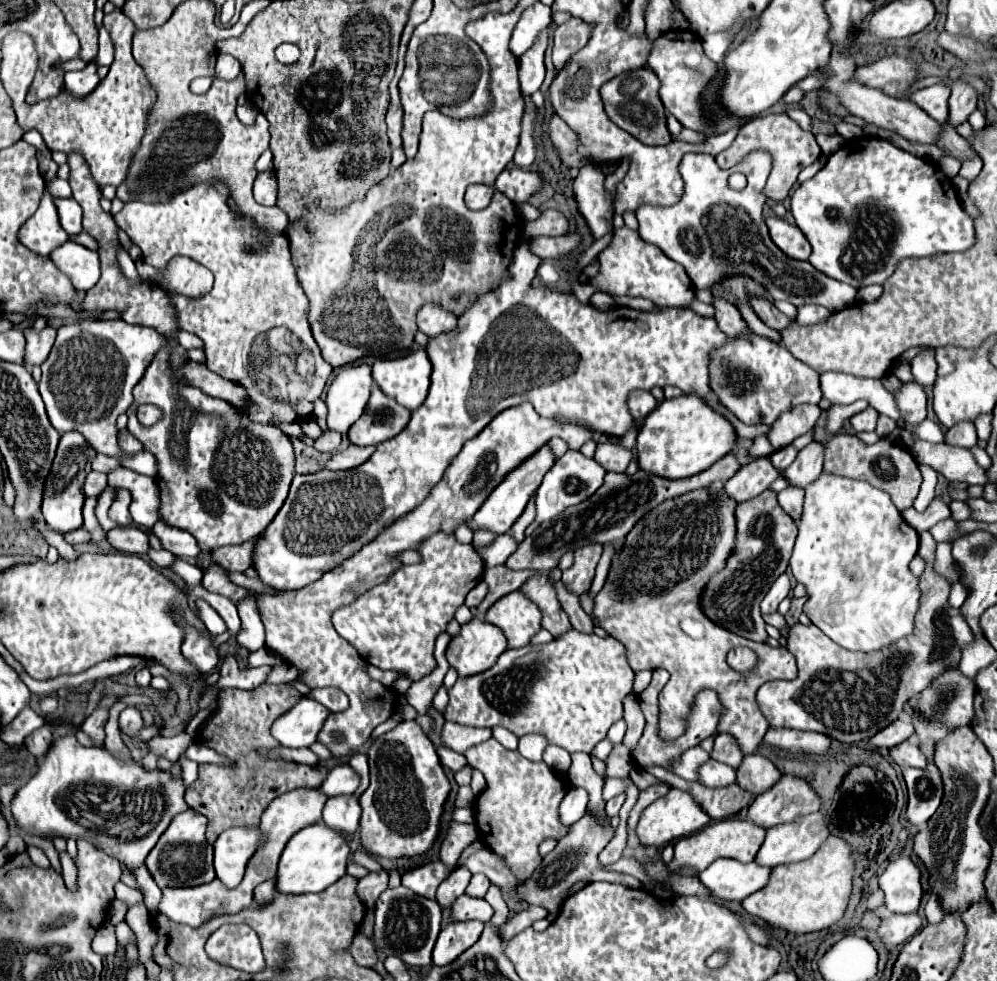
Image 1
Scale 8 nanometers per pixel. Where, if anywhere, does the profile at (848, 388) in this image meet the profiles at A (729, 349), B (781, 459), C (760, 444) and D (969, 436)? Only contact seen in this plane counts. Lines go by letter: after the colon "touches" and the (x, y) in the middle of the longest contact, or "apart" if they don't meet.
A: touches (820, 386)
B: apart
C: apart
D: apart

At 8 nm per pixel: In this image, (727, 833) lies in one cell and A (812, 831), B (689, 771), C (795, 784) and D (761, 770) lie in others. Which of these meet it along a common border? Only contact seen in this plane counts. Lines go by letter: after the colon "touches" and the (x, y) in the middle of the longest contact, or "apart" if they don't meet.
A: touches (760, 846)
B: apart
C: touches (756, 824)
D: apart

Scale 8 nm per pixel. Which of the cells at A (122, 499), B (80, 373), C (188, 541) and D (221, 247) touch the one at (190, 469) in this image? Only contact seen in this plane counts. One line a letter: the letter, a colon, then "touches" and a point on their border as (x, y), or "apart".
A: apart
B: touches (142, 376)
C: touches (183, 530)
D: touches (257, 421)

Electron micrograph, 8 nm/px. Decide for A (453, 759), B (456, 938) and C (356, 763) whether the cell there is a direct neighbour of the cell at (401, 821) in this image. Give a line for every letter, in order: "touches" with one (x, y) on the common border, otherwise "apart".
A: touches (439, 758)
B: apart
C: touches (368, 776)

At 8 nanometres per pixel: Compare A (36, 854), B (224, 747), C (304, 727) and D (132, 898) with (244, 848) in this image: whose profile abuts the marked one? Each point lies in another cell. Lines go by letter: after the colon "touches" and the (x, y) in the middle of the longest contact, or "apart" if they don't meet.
A: apart
B: touches (234, 826)
C: apart
D: apart

